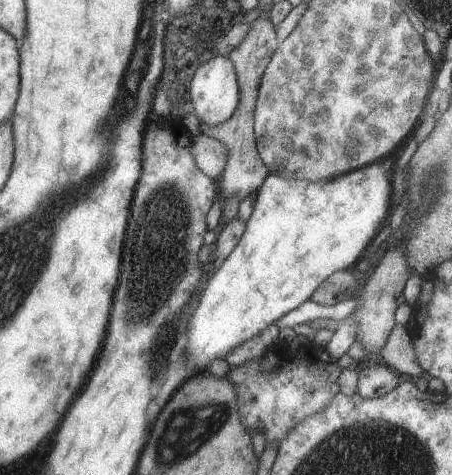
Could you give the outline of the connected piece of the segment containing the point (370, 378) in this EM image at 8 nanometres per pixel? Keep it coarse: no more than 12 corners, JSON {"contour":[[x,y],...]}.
{"contour":[[369,362],[358,373],[357,394],[383,397],[395,389],[393,371]]}

